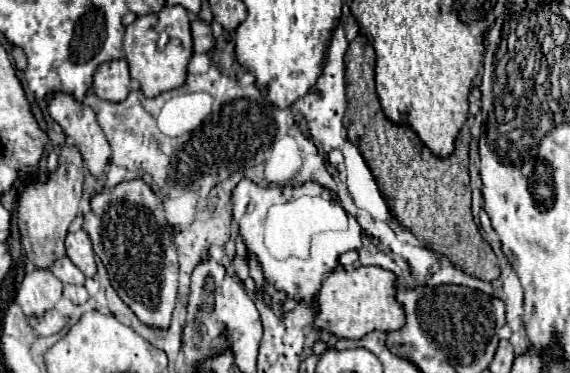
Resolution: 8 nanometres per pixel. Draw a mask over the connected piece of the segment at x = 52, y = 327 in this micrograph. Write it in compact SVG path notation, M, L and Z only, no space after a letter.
M48 310L48 314L44 314L44 318L28 318L26 316L26 322L32 326L32 330L36 334L50 336L66 326L66 316L62 316L58 310Z

